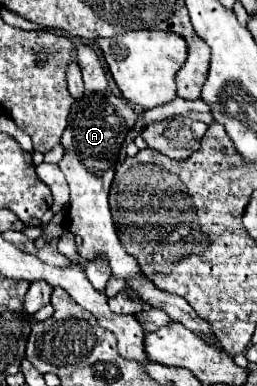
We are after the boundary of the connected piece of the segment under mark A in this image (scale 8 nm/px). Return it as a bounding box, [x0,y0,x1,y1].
[59,91,139,279]

